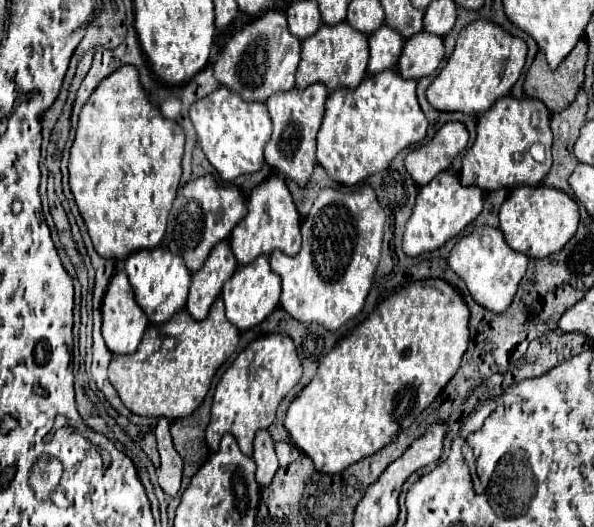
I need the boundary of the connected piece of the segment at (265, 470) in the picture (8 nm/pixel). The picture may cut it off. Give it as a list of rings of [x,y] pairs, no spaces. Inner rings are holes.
[[[263,429],[255,435],[253,461],[257,463],[257,471],[255,471],[257,483],[269,485],[279,465],[277,465],[277,455],[275,455],[275,449],[273,449],[273,439],[271,439],[267,429]]]

